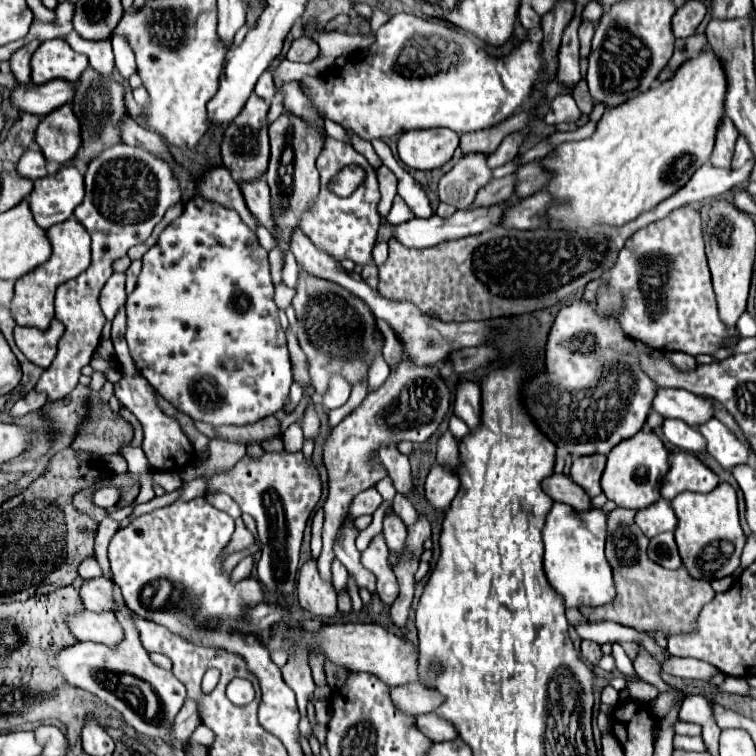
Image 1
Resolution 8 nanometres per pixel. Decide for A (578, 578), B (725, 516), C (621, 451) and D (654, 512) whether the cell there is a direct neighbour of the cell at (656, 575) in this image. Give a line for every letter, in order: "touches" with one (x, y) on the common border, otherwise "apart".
A: touches (610, 569)
B: touches (695, 577)
C: touches (627, 508)
D: touches (639, 527)

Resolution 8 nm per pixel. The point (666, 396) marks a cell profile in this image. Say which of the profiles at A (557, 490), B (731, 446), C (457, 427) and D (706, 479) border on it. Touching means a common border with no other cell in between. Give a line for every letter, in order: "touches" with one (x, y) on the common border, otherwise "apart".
A: apart
B: touches (705, 421)
C: apart
D: apart

